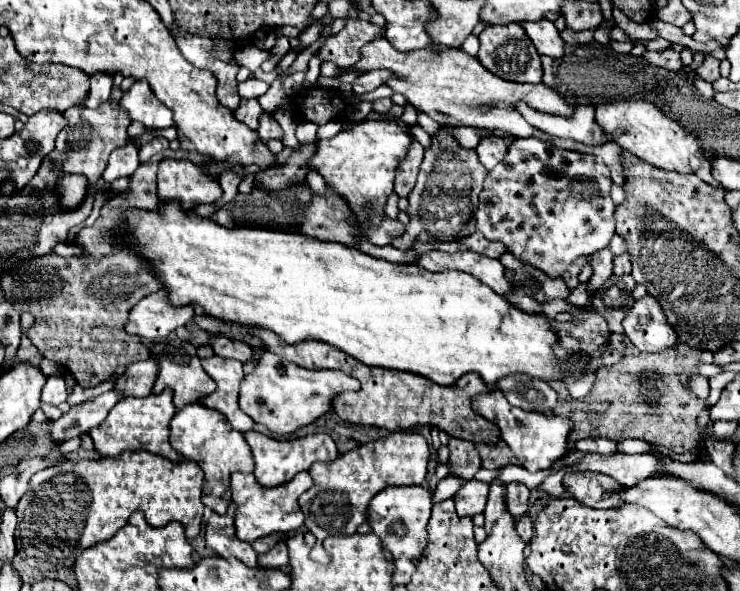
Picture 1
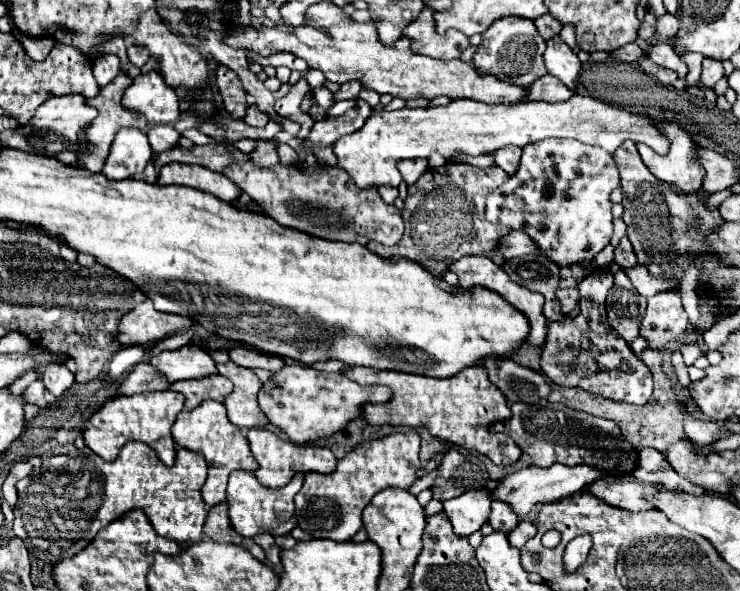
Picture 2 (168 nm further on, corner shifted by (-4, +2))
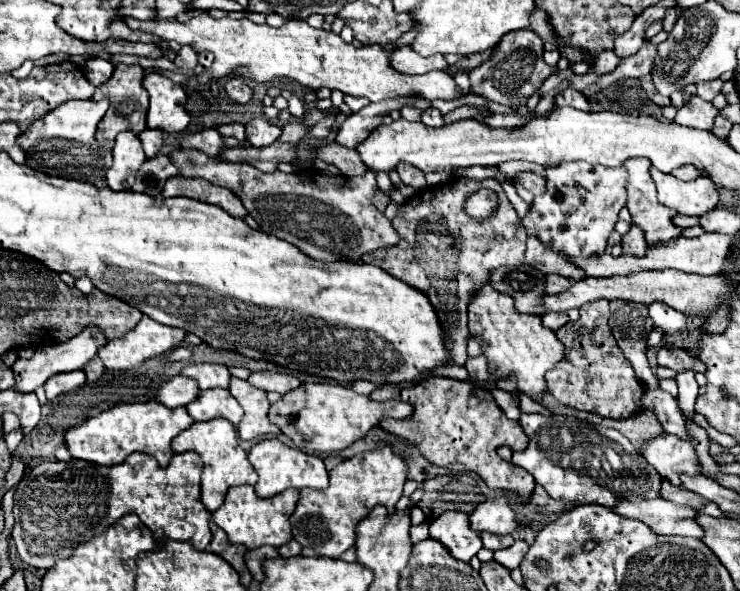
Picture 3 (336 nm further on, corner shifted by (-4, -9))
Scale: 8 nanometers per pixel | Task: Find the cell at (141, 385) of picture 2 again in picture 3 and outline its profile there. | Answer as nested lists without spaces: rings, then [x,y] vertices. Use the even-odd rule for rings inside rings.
[[[178,375],[178,377],[166,381],[164,385],[160,385],[156,401],[160,401],[166,407],[174,409],[174,407],[188,405],[188,403],[192,403],[198,397],[200,397],[198,383],[194,383],[194,379],[190,379],[190,377]]]

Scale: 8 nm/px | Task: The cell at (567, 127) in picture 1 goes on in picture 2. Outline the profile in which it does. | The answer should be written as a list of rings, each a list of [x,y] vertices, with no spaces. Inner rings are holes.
[[[574,94],[570,100],[556,102],[556,104],[548,104],[548,102],[484,104],[484,102],[476,102],[470,98],[458,98],[458,100],[452,100],[448,106],[438,106],[438,108],[416,108],[416,110],[402,108],[402,110],[394,110],[394,112],[378,110],[378,112],[370,114],[366,124],[358,132],[338,140],[332,146],[332,150],[338,158],[336,166],[342,168],[360,188],[380,188],[380,186],[398,186],[402,182],[402,174],[398,172],[396,164],[398,164],[398,160],[404,160],[404,158],[430,158],[430,154],[434,150],[440,152],[446,160],[454,152],[466,152],[466,154],[478,156],[478,154],[492,154],[494,150],[508,146],[508,144],[524,146],[524,144],[538,142],[544,138],[572,138],[572,140],[578,140],[584,144],[600,146],[610,154],[614,152],[614,148],[618,148],[618,144],[622,144],[622,140],[644,142],[660,154],[668,152],[668,140],[658,130],[654,130],[654,124],[650,118],[646,118],[642,114],[630,114],[622,108],[616,108],[612,104],[600,102],[590,96],[580,96],[580,94]]]

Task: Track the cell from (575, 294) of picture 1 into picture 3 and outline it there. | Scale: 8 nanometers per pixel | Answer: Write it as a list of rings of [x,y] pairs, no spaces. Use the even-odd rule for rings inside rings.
[[[562,313],[562,315],[544,315],[544,317],[542,317],[542,323],[544,323],[548,329],[556,331],[556,329],[560,329],[562,325],[568,323],[568,315],[566,315],[566,313]]]

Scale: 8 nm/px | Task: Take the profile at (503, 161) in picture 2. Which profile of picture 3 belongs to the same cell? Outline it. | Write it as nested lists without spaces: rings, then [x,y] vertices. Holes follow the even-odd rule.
[[[522,173],[516,179],[518,179],[516,191],[528,205],[534,201],[534,197],[546,193],[546,179],[536,173]]]

